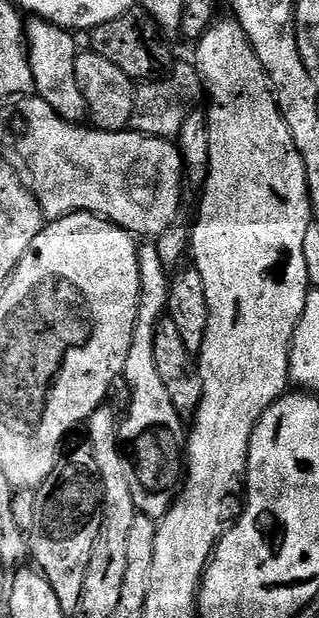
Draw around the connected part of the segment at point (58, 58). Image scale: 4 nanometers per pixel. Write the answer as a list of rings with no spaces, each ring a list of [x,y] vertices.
[[[30,19],[25,24],[25,46],[33,75],[33,92],[40,96],[59,118],[72,124],[81,124],[86,119],[84,92],[76,80],[75,64],[79,46],[72,31],[60,28],[46,20]]]

